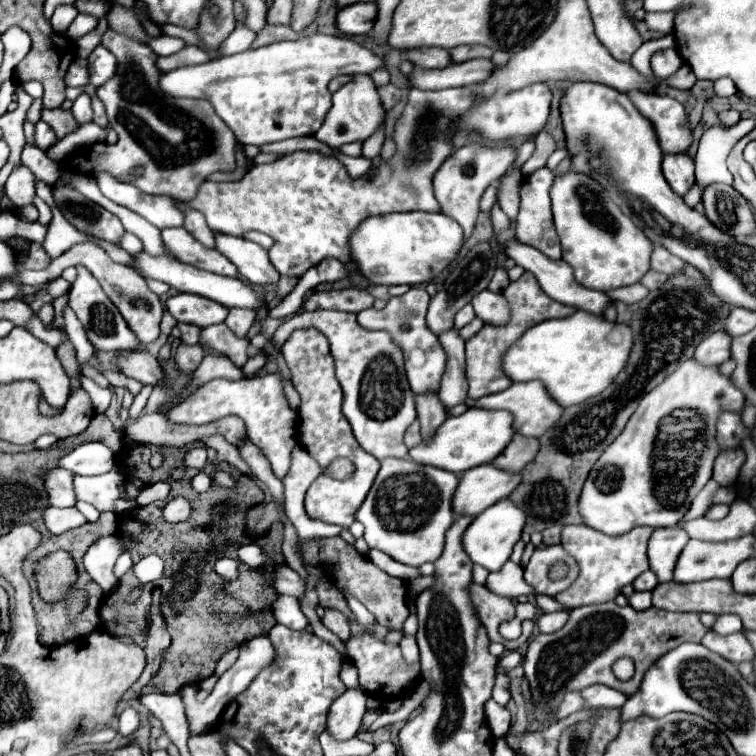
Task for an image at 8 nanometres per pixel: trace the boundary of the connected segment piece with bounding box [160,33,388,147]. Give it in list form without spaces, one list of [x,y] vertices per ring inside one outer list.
[[[316,33],[296,41],[278,41],[248,49],[204,65],[174,69],[160,77],[160,87],[174,97],[208,99],[242,145],[260,147],[272,141],[314,135],[332,107],[332,93],[328,91],[332,77],[374,73],[386,67],[380,55],[354,39]]]

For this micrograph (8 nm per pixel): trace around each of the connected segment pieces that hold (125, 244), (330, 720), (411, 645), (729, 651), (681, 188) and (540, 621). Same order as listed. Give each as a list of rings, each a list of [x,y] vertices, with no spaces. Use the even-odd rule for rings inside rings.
[[[126,233],[126,235],[122,237],[120,247],[122,247],[122,249],[126,249],[130,255],[136,255],[136,251],[142,251],[142,241],[140,241],[136,235]]]
[[[362,687],[348,689],[332,703],[326,723],[326,731],[336,741],[346,741],[356,735],[360,727],[360,719],[366,711],[368,693]]]
[[[404,635],[402,641],[400,641],[400,649],[402,649],[406,663],[418,663],[418,645],[416,645],[414,637]]]
[[[712,629],[704,635],[702,645],[708,647],[710,651],[722,655],[726,661],[732,663],[742,663],[742,661],[754,661],[754,649],[752,645],[744,639],[742,633],[734,633],[734,635],[718,635]]]
[[[688,153],[664,155],[662,171],[664,171],[664,177],[670,183],[670,187],[682,197],[688,193],[688,189],[694,183],[694,159]]]
[[[556,611],[556,613],[542,613],[536,617],[536,627],[540,633],[554,633],[560,627],[564,627],[568,619],[566,611]]]

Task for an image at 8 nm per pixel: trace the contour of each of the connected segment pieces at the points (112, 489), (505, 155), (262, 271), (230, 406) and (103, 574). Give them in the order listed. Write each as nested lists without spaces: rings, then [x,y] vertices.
[[[112,469],[110,473],[96,475],[96,477],[80,477],[74,475],[74,491],[78,501],[92,503],[98,511],[114,511],[114,501],[116,497],[116,487],[120,481],[124,481],[124,471]]]
[[[468,143],[454,151],[436,171],[434,175],[434,195],[442,207],[442,213],[456,219],[464,229],[464,239],[470,237],[476,217],[478,217],[478,201],[484,189],[496,183],[516,161],[518,151],[514,147],[484,147],[476,143]]]
[[[216,235],[216,249],[224,253],[236,267],[240,277],[248,279],[254,285],[278,283],[280,273],[272,267],[268,251],[260,245],[232,235]]]
[[[270,373],[264,377],[242,378],[231,381],[228,379],[214,379],[210,381],[210,387],[202,387],[194,393],[194,399],[187,399],[168,413],[168,419],[174,423],[188,423],[188,425],[204,425],[210,421],[216,421],[226,415],[238,415],[246,423],[246,431],[256,443],[266,459],[272,463],[272,471],[276,477],[284,477],[290,467],[290,453],[296,447],[296,411],[290,409],[280,375]]]
[[[110,535],[110,537],[98,539],[84,555],[84,567],[88,575],[106,591],[106,595],[112,593],[118,585],[118,579],[114,577],[112,567],[122,553],[124,553],[124,547],[118,535]]]

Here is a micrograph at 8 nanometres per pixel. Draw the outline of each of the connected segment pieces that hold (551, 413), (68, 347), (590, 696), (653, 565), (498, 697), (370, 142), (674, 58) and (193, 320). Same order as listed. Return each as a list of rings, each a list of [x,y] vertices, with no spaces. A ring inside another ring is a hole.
[[[528,381],[528,383],[512,383],[506,391],[500,391],[496,395],[486,395],[480,401],[474,403],[474,407],[480,409],[506,409],[512,413],[514,423],[512,429],[524,437],[540,437],[548,427],[552,427],[562,413],[562,407],[546,393],[544,385],[538,381]]]
[[[66,337],[58,347],[58,359],[64,367],[64,371],[70,375],[70,393],[80,389],[80,367],[78,367],[78,359],[76,359],[76,351],[74,351],[74,345],[70,343],[70,339]]]
[[[590,685],[582,691],[582,697],[586,699],[586,709],[592,707],[622,707],[626,703],[626,695],[610,689],[606,685]]]
[[[664,527],[664,529],[654,529],[652,539],[648,543],[648,559],[650,559],[650,569],[658,575],[658,581],[672,581],[672,569],[674,563],[688,543],[688,533],[680,527]]]
[[[499,678],[497,680],[499,683],[496,683],[495,685],[500,686],[500,689],[498,689],[498,691],[494,691],[494,695],[492,695],[492,699],[494,699],[496,703],[500,703],[500,705],[506,705],[506,703],[508,703],[509,700],[511,699],[510,691],[509,691],[509,682],[507,680],[503,680]],[[503,685],[505,686],[506,689],[502,689]]]
[[[380,125],[362,145],[362,155],[366,159],[374,159],[382,147],[382,141],[384,141],[384,125]]]
[[[664,49],[652,55],[652,71],[660,79],[670,77],[674,71],[680,69],[680,65],[682,65],[682,57],[678,55],[676,49]]]
[[[174,295],[166,301],[166,309],[180,323],[190,323],[196,327],[210,327],[222,323],[228,315],[228,307],[210,301],[200,295]]]

